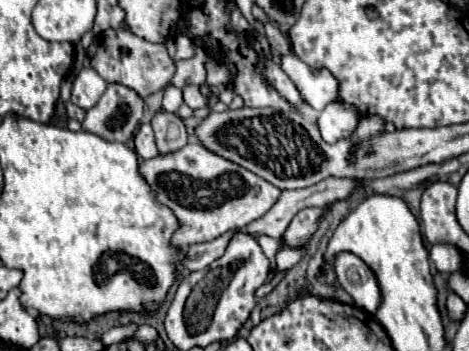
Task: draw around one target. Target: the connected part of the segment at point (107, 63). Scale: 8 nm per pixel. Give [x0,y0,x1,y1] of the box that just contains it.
[87,29,175,99]

